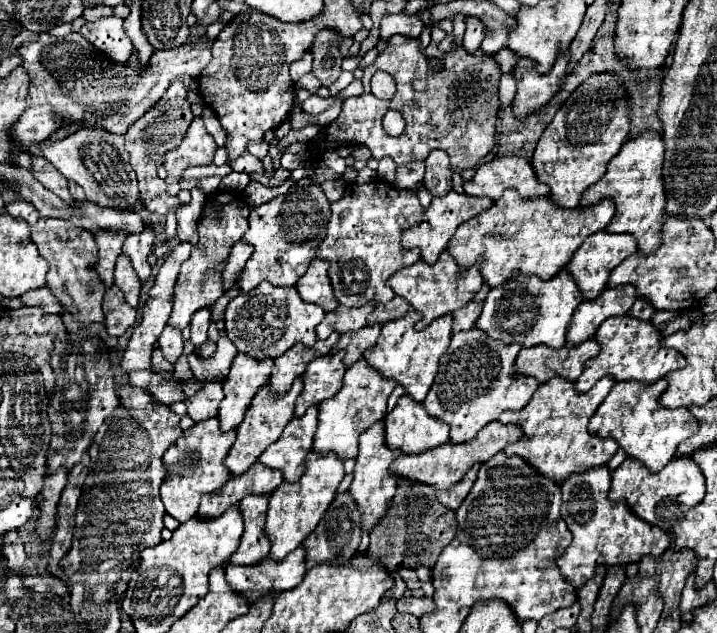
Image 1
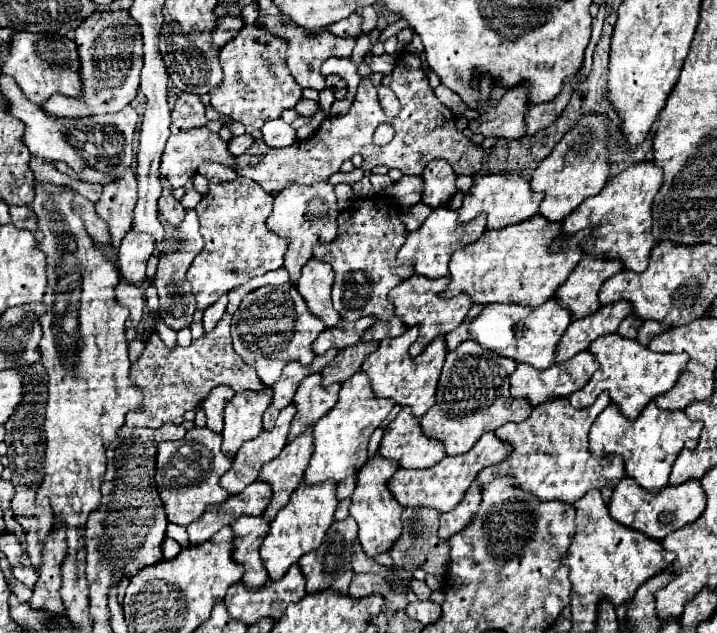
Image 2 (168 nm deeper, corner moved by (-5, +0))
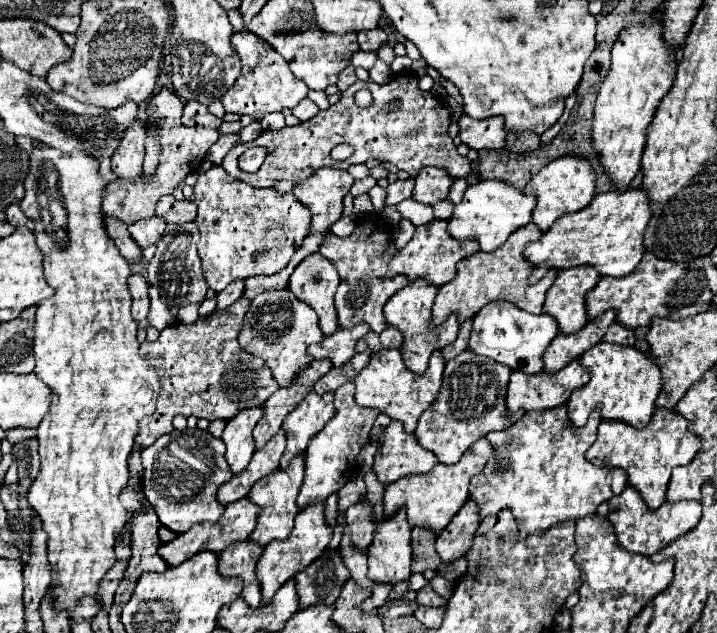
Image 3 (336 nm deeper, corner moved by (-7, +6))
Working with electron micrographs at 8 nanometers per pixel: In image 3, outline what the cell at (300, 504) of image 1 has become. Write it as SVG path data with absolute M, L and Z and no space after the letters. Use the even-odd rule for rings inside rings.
M313 503L307 505L303 509L299 509L297 517L295 517L295 527L291 531L291 535L287 539L275 539L271 541L265 549L263 555L257 561L257 579L261 583L261 591L263 591L263 601L271 601L271 597L275 595L275 591L287 581L291 579L297 571L305 569L305 565L313 563L329 545L333 535L331 525L325 521L325 503Z

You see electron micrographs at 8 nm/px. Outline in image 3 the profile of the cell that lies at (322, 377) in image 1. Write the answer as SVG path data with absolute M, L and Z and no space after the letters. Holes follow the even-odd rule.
M309 391L307 397L285 417L283 429L287 433L287 449L281 457L281 469L289 465L289 461L307 449L309 439L325 427L325 423L333 417L333 393L317 395Z

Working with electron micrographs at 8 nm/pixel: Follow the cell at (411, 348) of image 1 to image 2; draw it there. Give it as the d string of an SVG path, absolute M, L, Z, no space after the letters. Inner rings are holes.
M411 327L397 339L381 341L377 351L373 351L363 361L361 369L363 373L367 373L375 397L387 397L401 407L411 407L411 413L415 417L421 417L435 403L435 389L437 389L437 381L441 375L441 367L443 367L447 349L445 349L445 339L439 337L431 345L427 345L419 357L411 359L409 345L415 339L417 339L417 327Z

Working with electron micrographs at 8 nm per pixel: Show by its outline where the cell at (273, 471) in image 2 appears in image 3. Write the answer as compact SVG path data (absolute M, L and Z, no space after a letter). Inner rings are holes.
M301 453L299 457L293 457L293 461L289 463L287 469L275 469L275 473L269 473L267 477L263 477L261 481L257 481L253 485L249 499L261 507L261 513L257 519L257 527L249 535L251 541L255 541L259 545L267 545L273 539L289 537L289 533L293 529L295 513L299 509L297 507L297 493L299 493L299 487L303 483L303 467L305 467L305 455Z

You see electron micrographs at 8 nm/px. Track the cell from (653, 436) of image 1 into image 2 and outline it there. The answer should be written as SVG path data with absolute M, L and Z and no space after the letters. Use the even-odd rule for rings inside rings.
M651 401L637 421L625 419L615 405L609 405L593 423L589 433L589 451L595 457L621 455L627 477L635 479L649 493L659 493L667 487L667 479L677 455L683 449L695 449L701 433L701 423L687 419L683 411L663 411Z

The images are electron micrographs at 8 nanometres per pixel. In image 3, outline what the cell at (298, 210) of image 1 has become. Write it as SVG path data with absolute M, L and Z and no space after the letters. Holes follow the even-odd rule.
M317 169L311 177L293 185L293 195L311 211L309 231L331 229L343 211L343 197L353 185L353 177L339 169Z

